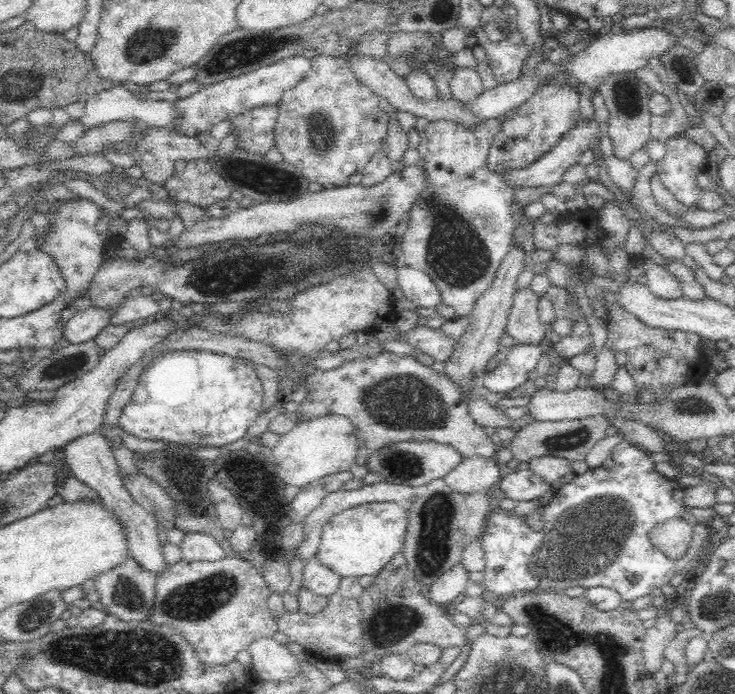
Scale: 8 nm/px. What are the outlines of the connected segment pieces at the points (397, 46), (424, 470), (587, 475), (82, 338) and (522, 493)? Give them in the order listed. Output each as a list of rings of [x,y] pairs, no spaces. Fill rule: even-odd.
[[[392,30],[388,31],[388,36],[386,36],[386,54],[384,54],[382,59],[388,63],[390,70],[394,74],[403,79],[410,72],[414,73],[416,71],[428,73],[430,74],[430,78],[433,78],[431,74],[436,71],[436,73],[440,73],[440,75],[444,75],[448,80],[451,80],[453,72],[460,68],[458,66],[450,66],[450,60],[454,58],[454,54],[457,51],[444,45],[438,48],[436,38],[434,38],[434,32],[426,32],[425,30],[418,30],[418,32]]]
[[[400,440],[386,444],[364,458],[361,473],[376,474],[392,484],[411,484],[420,487],[432,482],[435,478],[445,478],[446,474],[460,462],[463,456],[449,444],[437,440]]]
[[[628,441],[622,442],[620,448],[614,452],[614,458],[612,460],[611,468],[603,468],[598,466],[596,468],[590,468],[584,474],[576,475],[571,482],[563,484],[554,494],[549,504],[544,507],[544,524],[542,530],[532,530],[528,525],[524,525],[523,516],[518,515],[506,515],[503,510],[497,505],[494,506],[492,512],[489,514],[487,525],[483,534],[480,536],[481,547],[485,554],[485,568],[483,570],[484,580],[481,586],[484,590],[494,594],[498,598],[508,597],[509,595],[519,593],[526,593],[531,591],[554,591],[563,592],[571,587],[605,587],[608,589],[616,590],[621,597],[621,601],[624,605],[629,606],[631,602],[640,597],[649,596],[653,590],[660,589],[664,585],[668,585],[669,581],[675,576],[675,574],[688,575],[691,572],[691,564],[698,558],[698,553],[702,542],[706,540],[709,529],[701,522],[695,519],[695,516],[690,512],[690,507],[685,505],[683,499],[684,487],[678,483],[677,479],[670,479],[658,473],[655,469],[655,463],[652,461],[650,455],[642,451],[642,449],[636,448]],[[671,518],[683,518],[692,525],[692,536],[688,540],[688,546],[686,546],[686,552],[680,556],[680,558],[670,558],[659,546],[656,546],[651,541],[651,532],[662,522],[670,520]]]
[[[88,307],[81,309],[66,324],[61,324],[60,338],[66,342],[82,343],[95,336],[109,323],[110,311]]]
[[[506,470],[499,481],[500,489],[505,496],[512,500],[526,502],[526,500],[540,499],[550,489],[550,483],[545,482],[541,476],[526,470]]]

